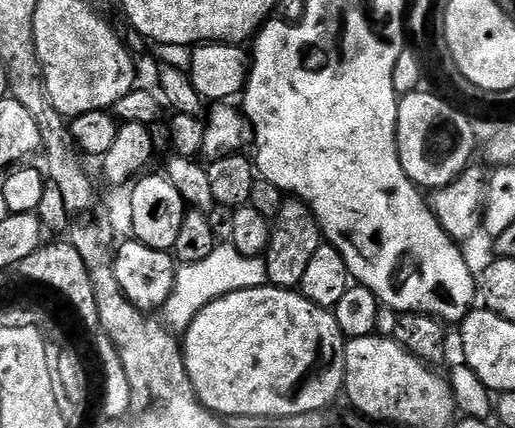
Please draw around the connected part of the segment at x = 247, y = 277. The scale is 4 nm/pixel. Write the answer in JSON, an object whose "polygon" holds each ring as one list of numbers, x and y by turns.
{"polygon":[[229,244,215,245,212,256,204,256,204,260,188,262,177,267,175,284,164,307,165,325,171,331,185,332,194,317,208,304,212,304,212,300,237,290,265,285,267,285,266,263,261,257,244,256]]}

